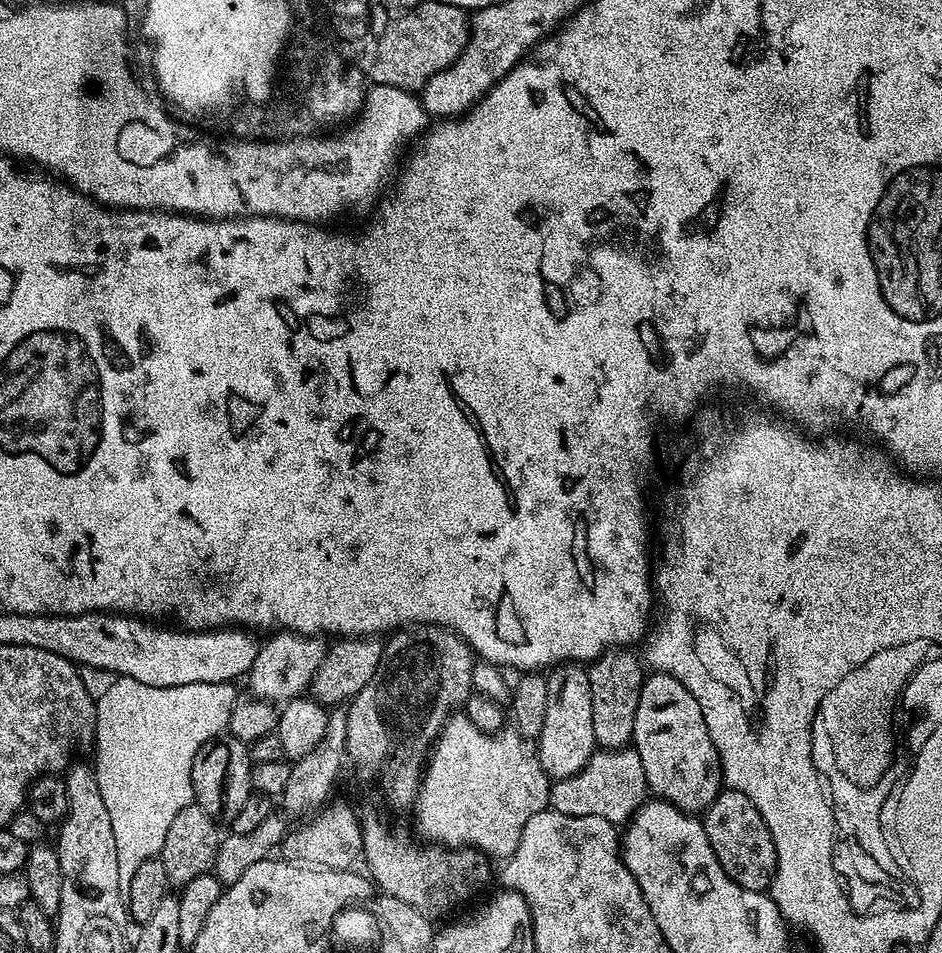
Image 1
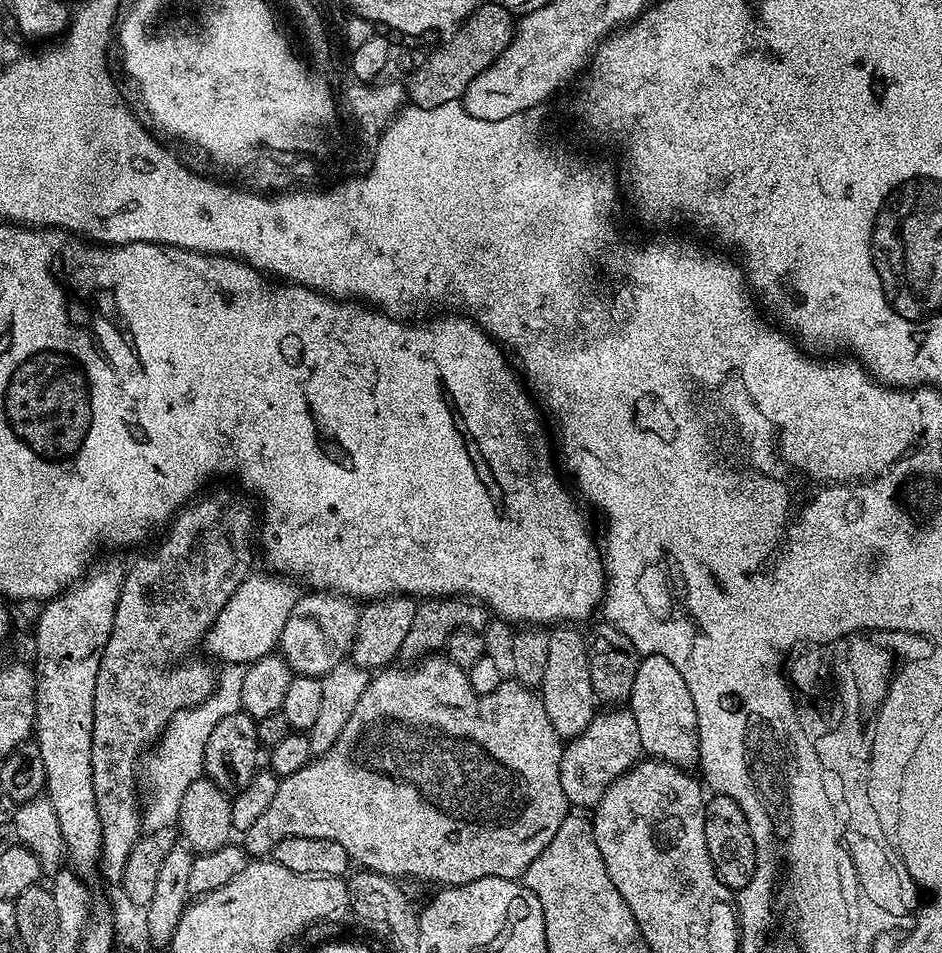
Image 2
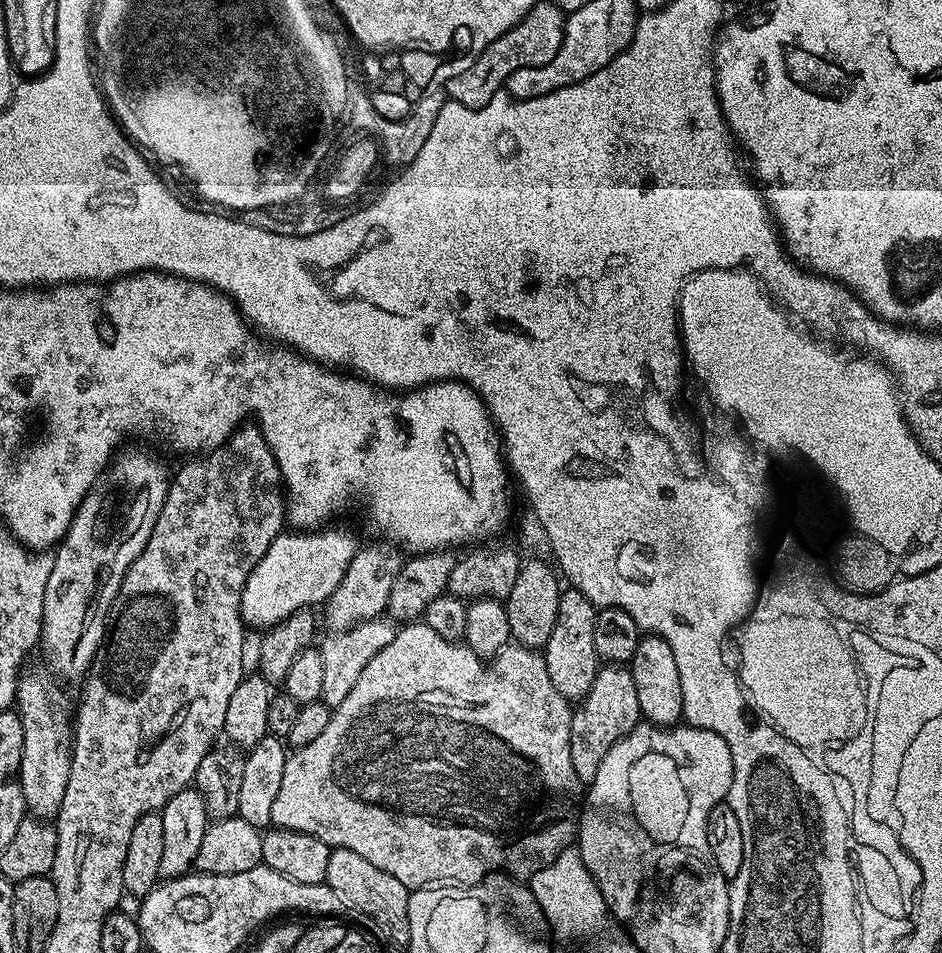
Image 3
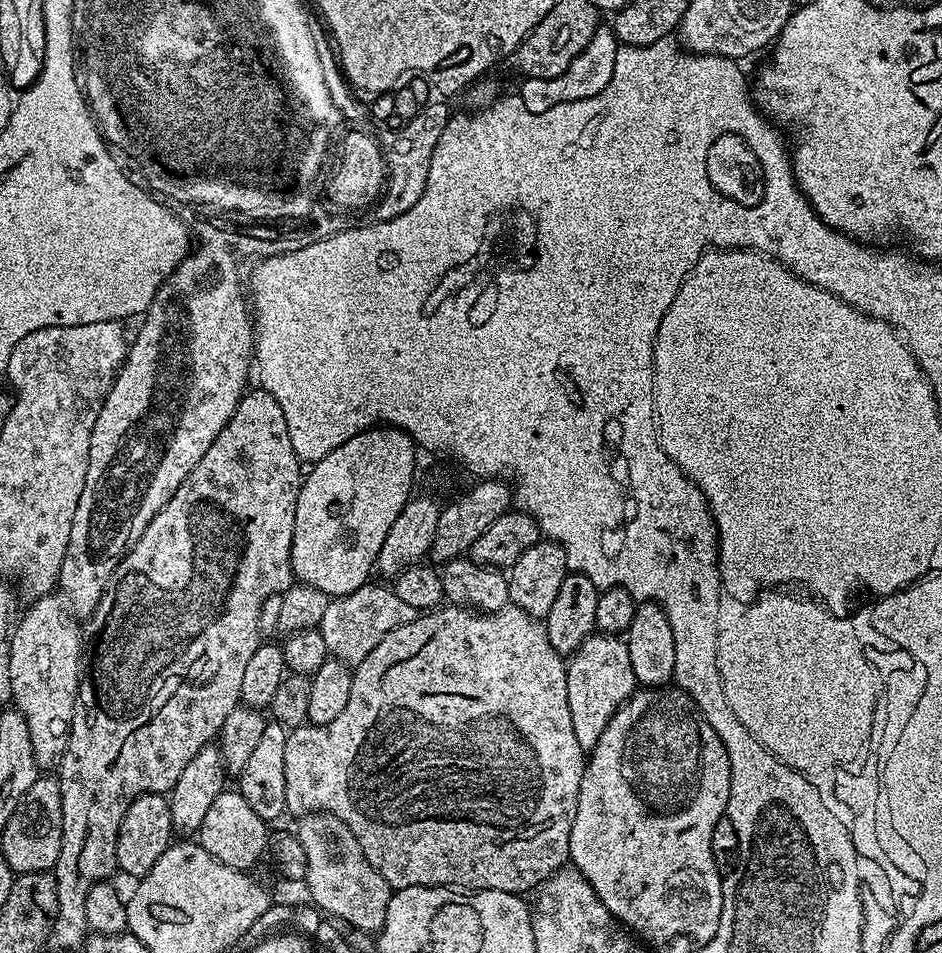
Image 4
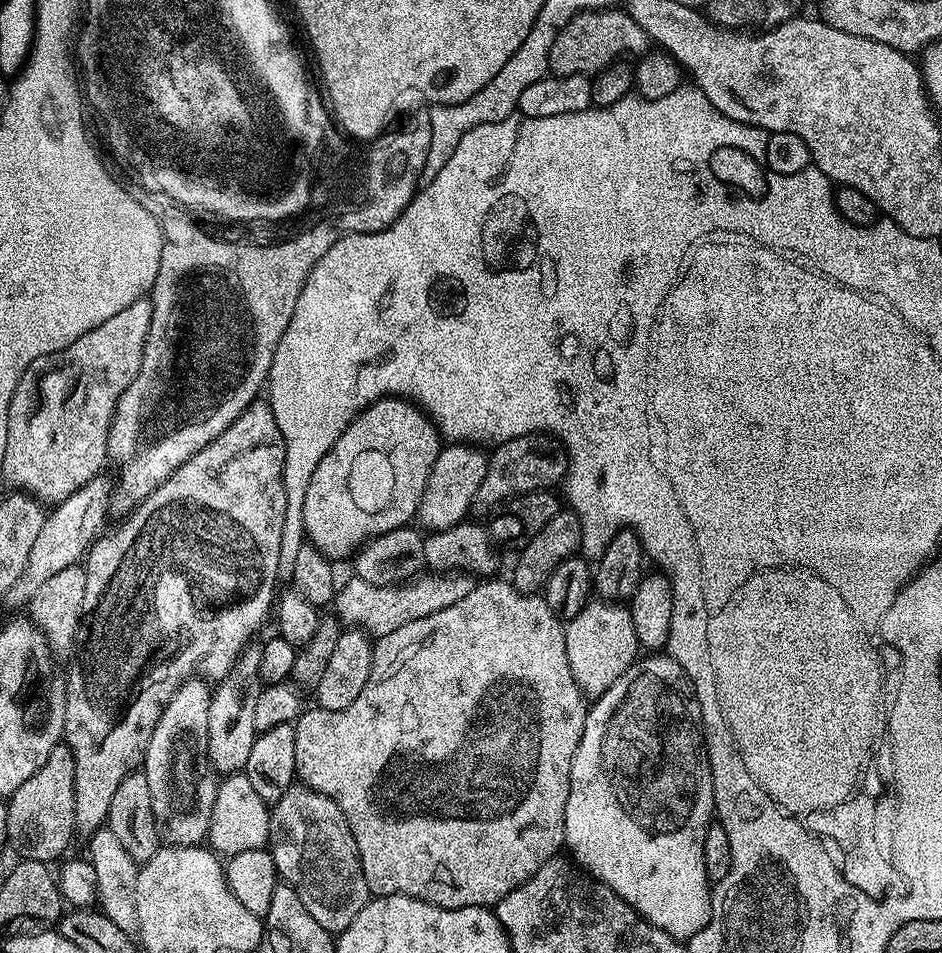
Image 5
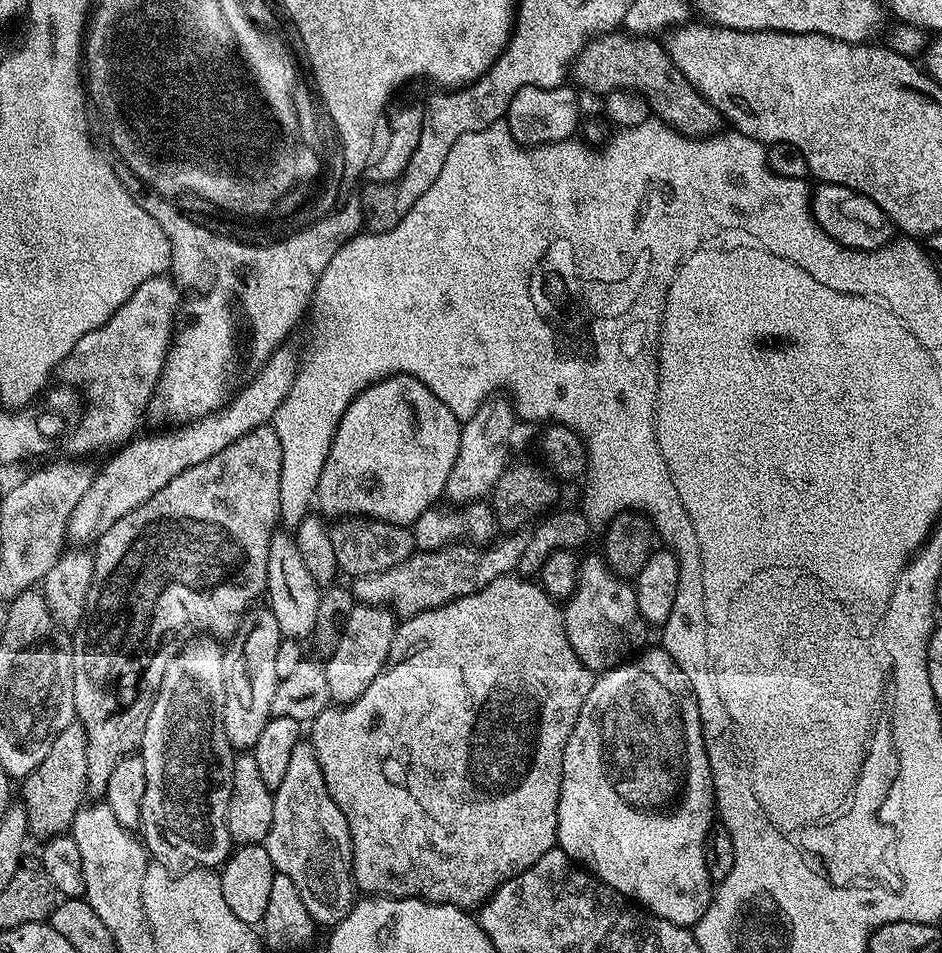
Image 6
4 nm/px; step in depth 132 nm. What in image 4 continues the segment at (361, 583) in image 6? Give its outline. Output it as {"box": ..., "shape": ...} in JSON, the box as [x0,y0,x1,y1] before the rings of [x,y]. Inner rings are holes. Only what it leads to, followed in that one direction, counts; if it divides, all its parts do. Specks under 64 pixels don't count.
{"box":[320,582,418,666],"shape":[[[369,582],[358,590],[345,596],[329,599],[326,614],[322,614],[320,633],[326,642],[326,650],[333,660],[341,660],[343,664],[355,666],[386,638],[388,632],[393,632],[398,626],[414,622],[418,610],[402,598],[391,587],[383,588],[380,584]]]}

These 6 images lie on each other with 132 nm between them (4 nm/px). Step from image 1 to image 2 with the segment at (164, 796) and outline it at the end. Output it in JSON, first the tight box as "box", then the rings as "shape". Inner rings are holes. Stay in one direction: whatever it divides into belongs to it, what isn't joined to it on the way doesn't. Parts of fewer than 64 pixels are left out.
{"box":[142,665,245,831],"shape":[[[223,665],[216,678],[216,691],[211,692],[201,704],[195,704],[193,708],[183,708],[178,714],[174,714],[160,739],[143,757],[142,780],[143,783],[144,780],[148,783],[149,792],[148,800],[146,796],[146,803],[142,808],[142,824],[147,831],[172,828],[179,821],[182,794],[186,794],[186,786],[204,776],[206,738],[210,738],[214,726],[218,726],[222,718],[241,711],[242,685],[245,679],[245,665]]]}

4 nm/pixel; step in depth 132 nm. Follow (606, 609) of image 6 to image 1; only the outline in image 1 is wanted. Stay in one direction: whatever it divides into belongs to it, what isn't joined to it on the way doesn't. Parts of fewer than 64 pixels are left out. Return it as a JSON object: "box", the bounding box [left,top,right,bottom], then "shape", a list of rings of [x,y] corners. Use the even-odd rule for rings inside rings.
{"box":[548,747,649,826],"shape":[[[635,747],[605,748],[593,752],[590,762],[582,770],[578,770],[578,774],[555,781],[549,787],[548,808],[558,814],[606,818],[606,822],[617,826],[624,826],[632,819],[633,814],[645,804],[649,796],[646,770],[642,770],[642,758],[636,753]]]}

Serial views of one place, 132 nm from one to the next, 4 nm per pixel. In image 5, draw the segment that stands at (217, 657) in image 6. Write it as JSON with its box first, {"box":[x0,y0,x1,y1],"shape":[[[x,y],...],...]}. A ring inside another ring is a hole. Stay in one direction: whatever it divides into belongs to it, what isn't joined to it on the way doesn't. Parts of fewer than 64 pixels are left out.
{"box":[142,683,216,846],"shape":[[[196,683],[185,684],[164,708],[142,761],[142,771],[150,785],[156,819],[162,822],[167,839],[169,836],[172,839],[169,841],[176,846],[196,846],[207,837],[208,812],[205,810],[211,809],[212,797],[216,795],[216,784],[208,784],[202,767],[208,737],[206,722],[210,710],[210,690]]]}

